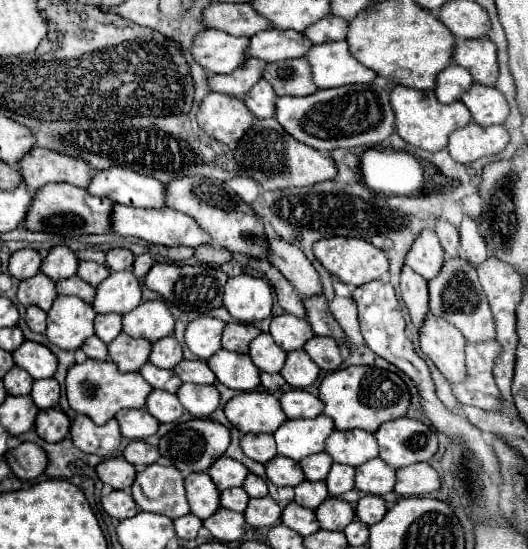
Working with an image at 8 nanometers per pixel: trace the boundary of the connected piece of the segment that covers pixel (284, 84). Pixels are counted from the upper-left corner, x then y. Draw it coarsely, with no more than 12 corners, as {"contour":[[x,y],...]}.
{"contour":[[306,57],[268,63],[262,77],[278,95],[318,91]]}

